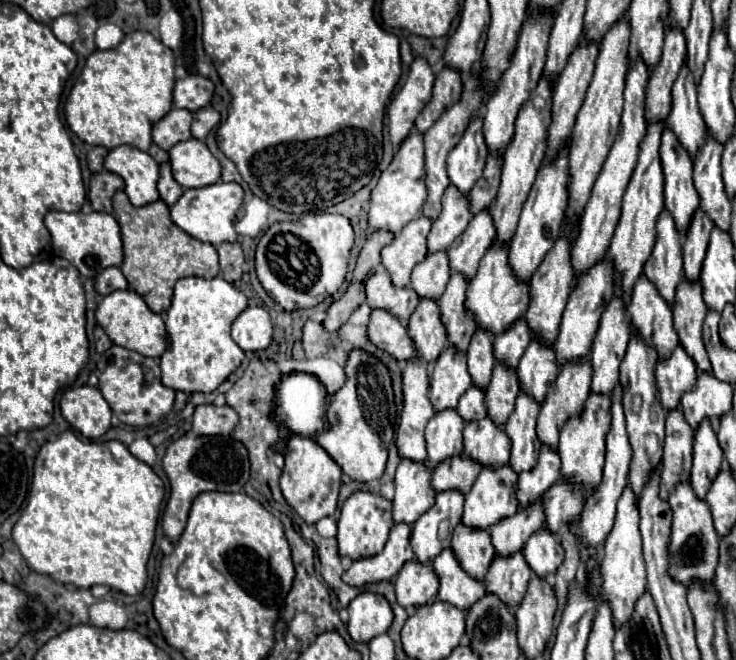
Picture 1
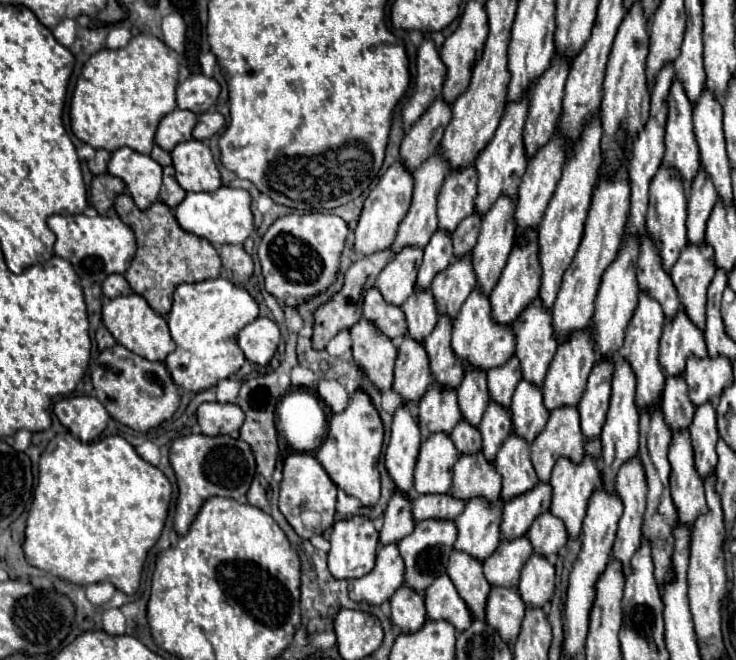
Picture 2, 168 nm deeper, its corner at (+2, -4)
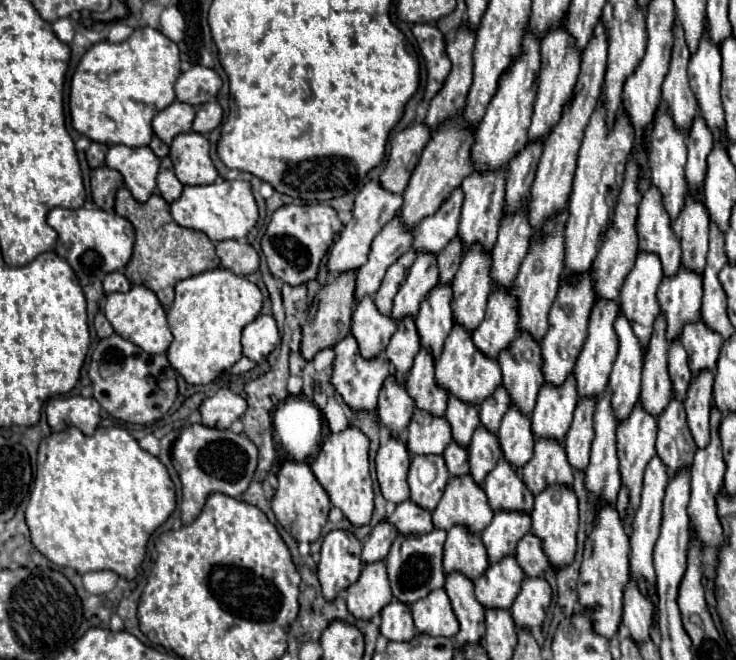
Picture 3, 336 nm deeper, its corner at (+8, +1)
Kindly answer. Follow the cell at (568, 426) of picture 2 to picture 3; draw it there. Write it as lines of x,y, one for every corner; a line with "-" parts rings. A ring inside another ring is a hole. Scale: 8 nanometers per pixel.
536,439
534,457
524,465
522,477
532,495
542,493
548,485
572,487
572,467
566,461
564,447
552,439

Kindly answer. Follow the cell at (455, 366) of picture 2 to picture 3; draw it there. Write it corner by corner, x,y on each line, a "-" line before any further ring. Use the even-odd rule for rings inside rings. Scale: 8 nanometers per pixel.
420,349
416,361
410,369
406,391
414,399
416,407
434,415
442,417
448,403
448,393
434,383
434,361
428,349

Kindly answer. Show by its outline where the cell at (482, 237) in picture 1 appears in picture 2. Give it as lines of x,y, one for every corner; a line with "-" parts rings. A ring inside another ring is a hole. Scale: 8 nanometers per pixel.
466,254
466,258
456,258
446,270
442,270
442,274
436,274
430,286
438,312
454,318
474,286
476,278
474,266
470,266
470,254

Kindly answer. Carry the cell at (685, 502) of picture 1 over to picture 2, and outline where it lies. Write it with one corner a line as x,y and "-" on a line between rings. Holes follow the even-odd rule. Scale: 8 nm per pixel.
688,430
674,434
668,460
672,466
670,488
674,506
678,510
678,518
682,518
682,522
686,522
686,526
692,528
694,518
698,518
698,514
706,510
706,500
702,480
694,470
694,454

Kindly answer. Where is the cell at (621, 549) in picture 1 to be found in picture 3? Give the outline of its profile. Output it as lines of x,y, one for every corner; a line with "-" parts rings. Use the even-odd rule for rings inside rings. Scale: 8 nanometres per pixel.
640,403
634,405
632,413
620,421
618,425
618,431
616,431
616,437
618,437
618,457
620,457
620,475
622,475
622,481
624,485
628,487
628,493
630,493
630,507
628,507
628,517
624,519
624,527
630,525
634,513
636,513
636,507
640,505
640,491
642,491
642,475
644,475
644,469
648,465
648,461
656,455
656,417
652,417
648,411
644,411
644,407

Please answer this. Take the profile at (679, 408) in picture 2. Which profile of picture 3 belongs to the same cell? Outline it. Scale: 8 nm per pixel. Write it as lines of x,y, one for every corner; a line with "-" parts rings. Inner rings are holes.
680,337
670,343
668,371
670,371
670,379
672,379
672,385
674,385
676,399
684,399
688,385
690,385
690,379
692,379
692,371
688,367
688,353
682,347

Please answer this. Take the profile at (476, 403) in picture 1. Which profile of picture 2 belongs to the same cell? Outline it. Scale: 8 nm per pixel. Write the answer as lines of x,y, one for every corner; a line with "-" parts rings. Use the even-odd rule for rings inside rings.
460,420
458,426
450,432
450,438
454,440
454,446
460,454
476,454
482,448
482,434
476,426
470,426
470,422

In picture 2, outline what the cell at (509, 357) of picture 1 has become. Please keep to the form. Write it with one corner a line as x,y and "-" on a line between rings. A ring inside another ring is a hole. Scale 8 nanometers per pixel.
514,354
510,358
510,362
506,362
506,366
498,366
494,370
488,370
490,398
508,408
512,394
514,394
514,388
520,382
520,378
522,378
522,368
520,368
520,362

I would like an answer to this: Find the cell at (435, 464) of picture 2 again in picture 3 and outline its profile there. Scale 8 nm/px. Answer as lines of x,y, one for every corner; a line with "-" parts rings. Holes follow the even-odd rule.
414,455
408,473
410,501
428,511
436,509
448,479
450,475
440,455
430,455
430,457

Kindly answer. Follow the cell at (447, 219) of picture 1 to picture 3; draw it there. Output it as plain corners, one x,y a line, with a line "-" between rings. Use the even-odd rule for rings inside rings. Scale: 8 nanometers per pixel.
418,253
414,265
408,271
404,285
394,297
392,319
402,321
404,317
416,317
420,309
420,301
428,297
428,289
438,285
438,265
436,257
430,253

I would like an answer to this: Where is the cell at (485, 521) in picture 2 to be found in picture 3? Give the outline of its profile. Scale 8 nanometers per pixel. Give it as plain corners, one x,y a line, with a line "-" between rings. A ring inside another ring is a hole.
452,527
448,531
448,539
444,543
444,575
448,573
464,573
470,581
476,581
484,569
488,569
486,549
478,535
470,535
466,527

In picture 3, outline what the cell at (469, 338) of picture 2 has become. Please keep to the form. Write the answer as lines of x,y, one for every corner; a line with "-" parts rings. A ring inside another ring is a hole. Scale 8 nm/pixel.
454,325
452,333
444,343
442,357
436,361
436,385
446,389
450,397
456,397
468,405
480,407
480,401
484,401
484,397
490,397
492,389
496,389
496,385
500,383
502,383
502,371
498,361
484,357
474,347
470,333
464,327

